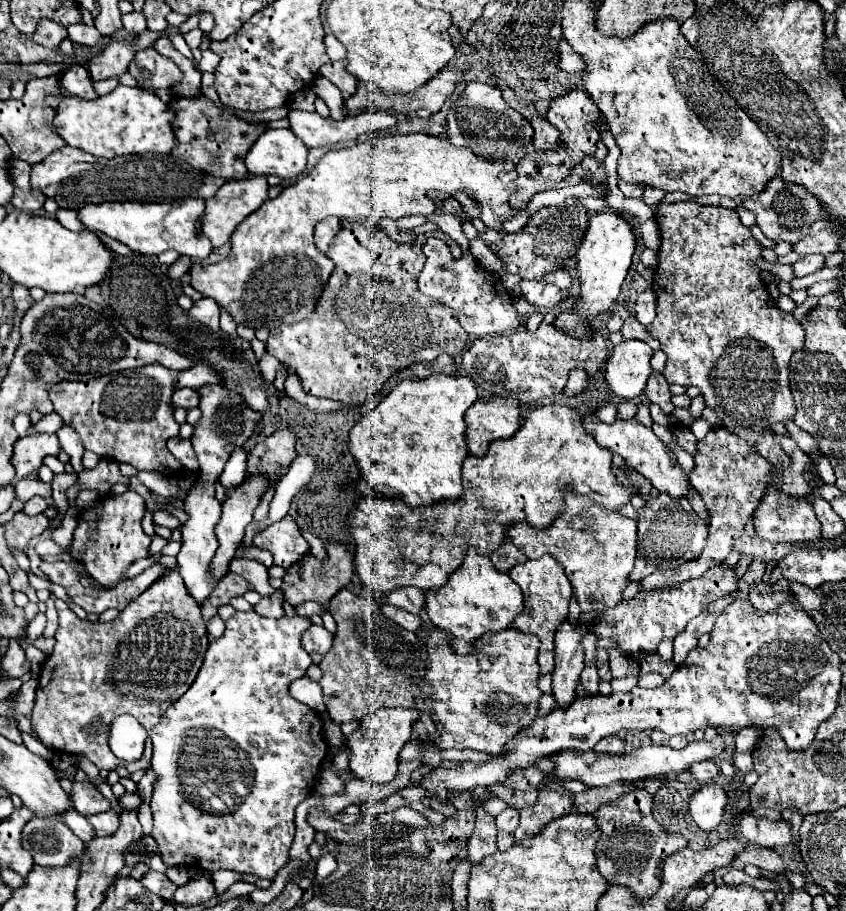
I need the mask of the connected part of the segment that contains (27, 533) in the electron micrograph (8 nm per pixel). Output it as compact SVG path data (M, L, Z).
M18 511L6 525L6 543L12 549L24 551L28 541L34 535L40 535L48 527L48 517L44 513L40 515L26 515L24 511Z

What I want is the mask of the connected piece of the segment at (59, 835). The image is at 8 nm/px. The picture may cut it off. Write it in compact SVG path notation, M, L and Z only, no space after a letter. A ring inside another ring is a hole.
M34 817L22 829L22 847L32 853L36 865L56 867L66 865L70 859L80 861L84 841L56 819Z

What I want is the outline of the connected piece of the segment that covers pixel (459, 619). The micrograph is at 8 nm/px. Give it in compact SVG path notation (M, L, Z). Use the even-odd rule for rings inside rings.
M474 547L468 549L462 565L452 573L444 587L426 591L426 613L436 627L454 637L452 647L460 655L472 651L476 639L480 639L484 633L496 633L510 627L516 615L520 615L522 607L524 597L520 595L520 587L516 587L506 573L498 571L486 555L478 555Z

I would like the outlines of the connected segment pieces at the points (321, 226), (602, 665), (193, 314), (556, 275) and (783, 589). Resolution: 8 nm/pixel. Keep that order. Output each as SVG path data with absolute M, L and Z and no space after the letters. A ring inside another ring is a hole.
M326 217L322 219L320 223L316 223L316 233L314 233L314 241L316 241L316 247L326 255L328 249L330 249L330 243L332 239L338 235L340 231L340 219L336 217Z
M605 648L597 649L596 665L600 679L602 681L610 681L612 673L610 673L610 667L608 667L608 653L606 653Z
M200 299L192 305L192 309L188 311L188 317L194 319L196 323L208 327L212 333L220 333L220 307L216 307L214 299Z
M562 269L544 275L542 281L550 283L550 285L556 285L556 287L570 287L570 285L572 285L572 277L570 277L570 273L568 273L568 271L562 271Z
M762 579L756 583L750 583L750 603L760 611L772 611L776 605L780 605L784 599L790 597L788 581L778 579L776 583L764 583Z

